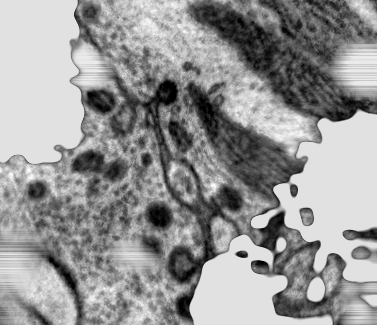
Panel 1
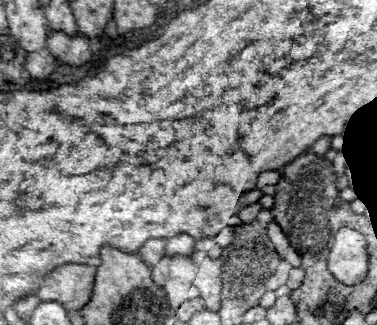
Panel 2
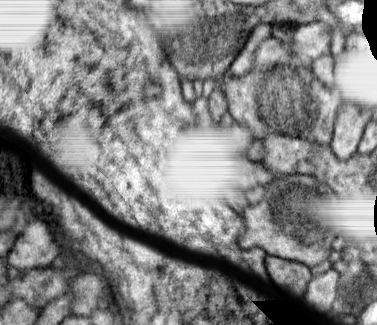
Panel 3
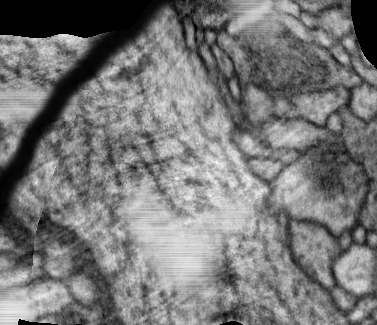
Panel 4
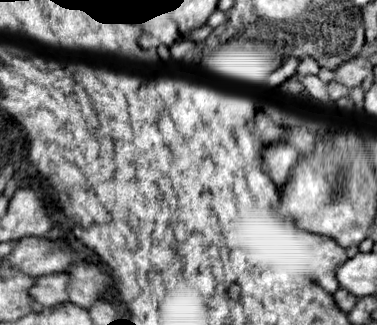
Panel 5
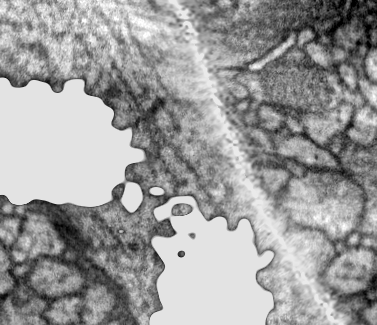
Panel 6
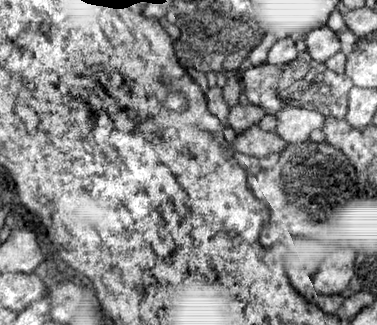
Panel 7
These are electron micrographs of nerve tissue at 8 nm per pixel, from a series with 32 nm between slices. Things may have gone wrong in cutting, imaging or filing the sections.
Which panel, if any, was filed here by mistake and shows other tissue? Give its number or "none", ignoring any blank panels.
1

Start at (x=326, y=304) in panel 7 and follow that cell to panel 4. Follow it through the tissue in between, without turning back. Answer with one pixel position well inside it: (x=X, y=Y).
(x=344, y=302)

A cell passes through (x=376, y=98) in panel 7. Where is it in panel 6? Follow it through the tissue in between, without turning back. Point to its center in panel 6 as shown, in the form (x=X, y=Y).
(x=366, y=129)

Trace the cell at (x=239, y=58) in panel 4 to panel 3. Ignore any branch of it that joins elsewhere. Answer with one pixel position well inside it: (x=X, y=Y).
(x=301, y=107)

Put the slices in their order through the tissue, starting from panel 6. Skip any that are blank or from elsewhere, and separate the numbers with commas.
6, 5, 4, 2, 3, 7

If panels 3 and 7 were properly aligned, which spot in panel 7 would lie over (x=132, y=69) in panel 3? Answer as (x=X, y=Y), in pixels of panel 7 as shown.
(x=152, y=79)

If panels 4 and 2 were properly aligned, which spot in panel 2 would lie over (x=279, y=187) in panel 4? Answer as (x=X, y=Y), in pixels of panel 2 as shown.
(x=129, y=264)

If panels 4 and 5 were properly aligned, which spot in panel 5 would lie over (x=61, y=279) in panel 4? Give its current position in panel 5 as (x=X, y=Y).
(x=80, y=304)

